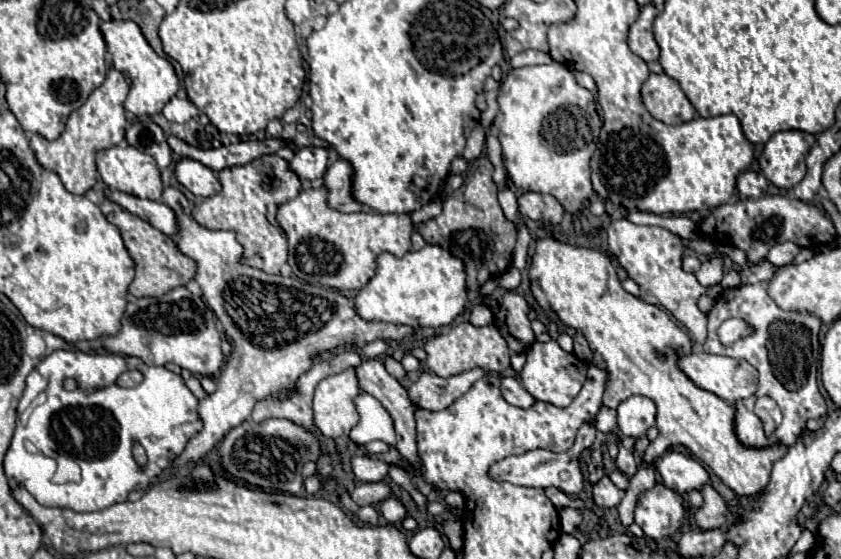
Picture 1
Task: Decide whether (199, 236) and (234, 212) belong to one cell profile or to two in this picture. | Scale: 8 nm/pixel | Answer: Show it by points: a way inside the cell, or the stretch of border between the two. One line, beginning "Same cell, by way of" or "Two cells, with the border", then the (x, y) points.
Two cells, with the border (193, 207), (193, 218), (201, 226), (211, 230), (233, 231), (236, 234), (236, 239), (244, 248), (241, 262), (252, 267)

